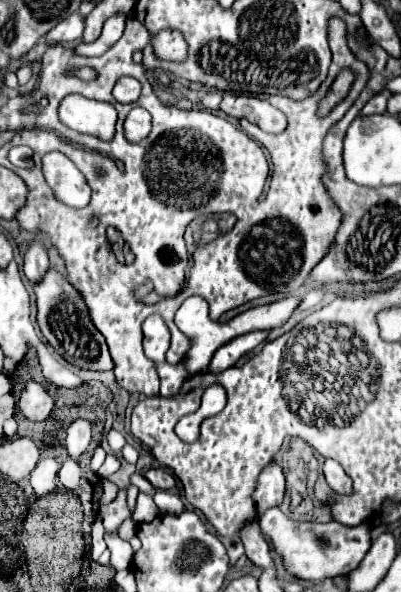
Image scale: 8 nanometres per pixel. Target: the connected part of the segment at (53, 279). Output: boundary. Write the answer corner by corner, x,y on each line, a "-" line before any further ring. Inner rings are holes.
48,270
44,280
34,286
36,290
36,302
38,302
38,324
44,334
44,338
50,342
50,346
60,354
66,362
70,362
76,368
82,370
112,370
114,362
108,352
108,344
104,336
98,332
98,328
92,324
88,316
88,308
84,300
78,296
74,286
54,270

